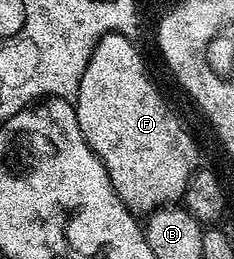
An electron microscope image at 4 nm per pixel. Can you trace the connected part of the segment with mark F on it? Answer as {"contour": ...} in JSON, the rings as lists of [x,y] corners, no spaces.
{"contour":[[[111,32],[97,42],[94,54],[90,54],[86,74],[82,74],[82,82],[74,97],[74,107],[78,126],[82,126],[82,134],[90,150],[94,150],[94,154],[98,154],[106,166],[106,174],[110,174],[110,182],[124,205],[134,214],[151,214],[157,208],[175,205],[183,197],[192,173],[198,168],[196,144],[191,134],[184,129],[183,122],[168,109],[167,102],[152,85],[139,50],[128,39],[125,33]]]}

